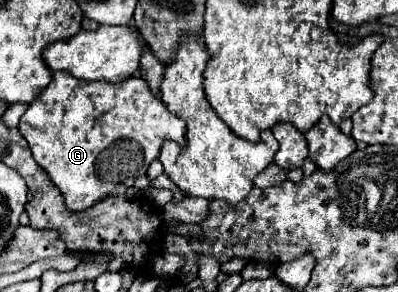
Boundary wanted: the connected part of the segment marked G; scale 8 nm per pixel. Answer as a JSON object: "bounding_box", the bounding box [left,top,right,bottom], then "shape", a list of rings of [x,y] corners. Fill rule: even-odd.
{"bounding_box":[19,72,185,212],"shape":[[[55,72],[41,96],[21,116],[19,132],[29,142],[37,164],[61,190],[65,206],[81,212],[107,196],[125,194],[133,186],[133,180],[145,174],[149,164],[159,156],[165,138],[185,144],[183,126],[183,118],[169,112],[151,94],[143,78],[109,84],[83,82],[67,72]]]}

